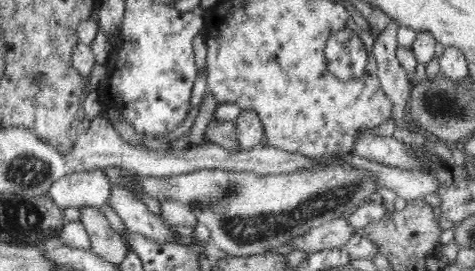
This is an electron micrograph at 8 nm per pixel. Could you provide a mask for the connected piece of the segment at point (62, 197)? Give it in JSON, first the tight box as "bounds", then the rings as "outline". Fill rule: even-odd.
{"bounds":[48,169,111,211],"outline":[[[93,169],[65,176],[65,184],[61,184],[61,180],[54,182],[48,194],[55,205],[63,211],[68,207],[101,208],[108,202],[111,187],[103,169]]]}

